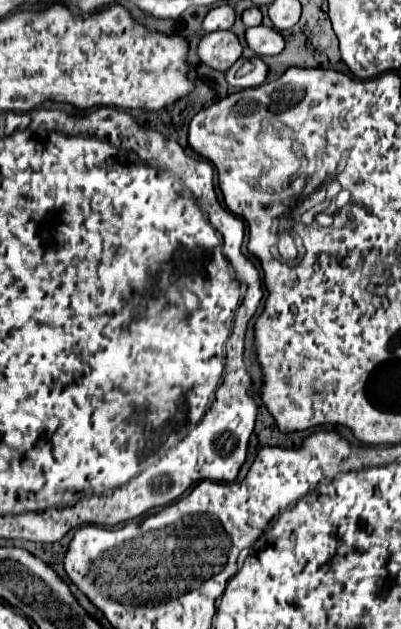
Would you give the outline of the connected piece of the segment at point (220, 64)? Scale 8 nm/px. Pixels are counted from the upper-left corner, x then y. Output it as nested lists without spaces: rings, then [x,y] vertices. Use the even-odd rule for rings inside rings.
[[[214,31],[200,41],[198,55],[216,71],[226,71],[242,55],[242,45],[232,31]]]

